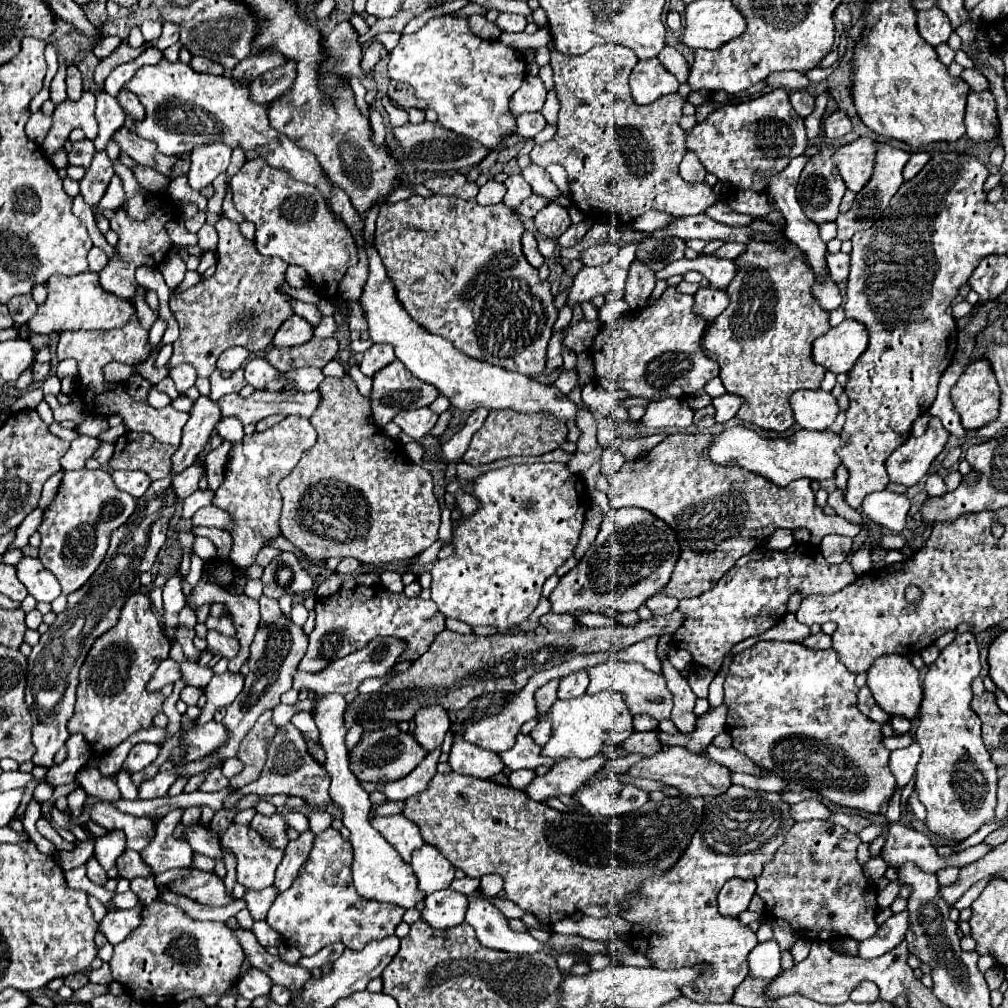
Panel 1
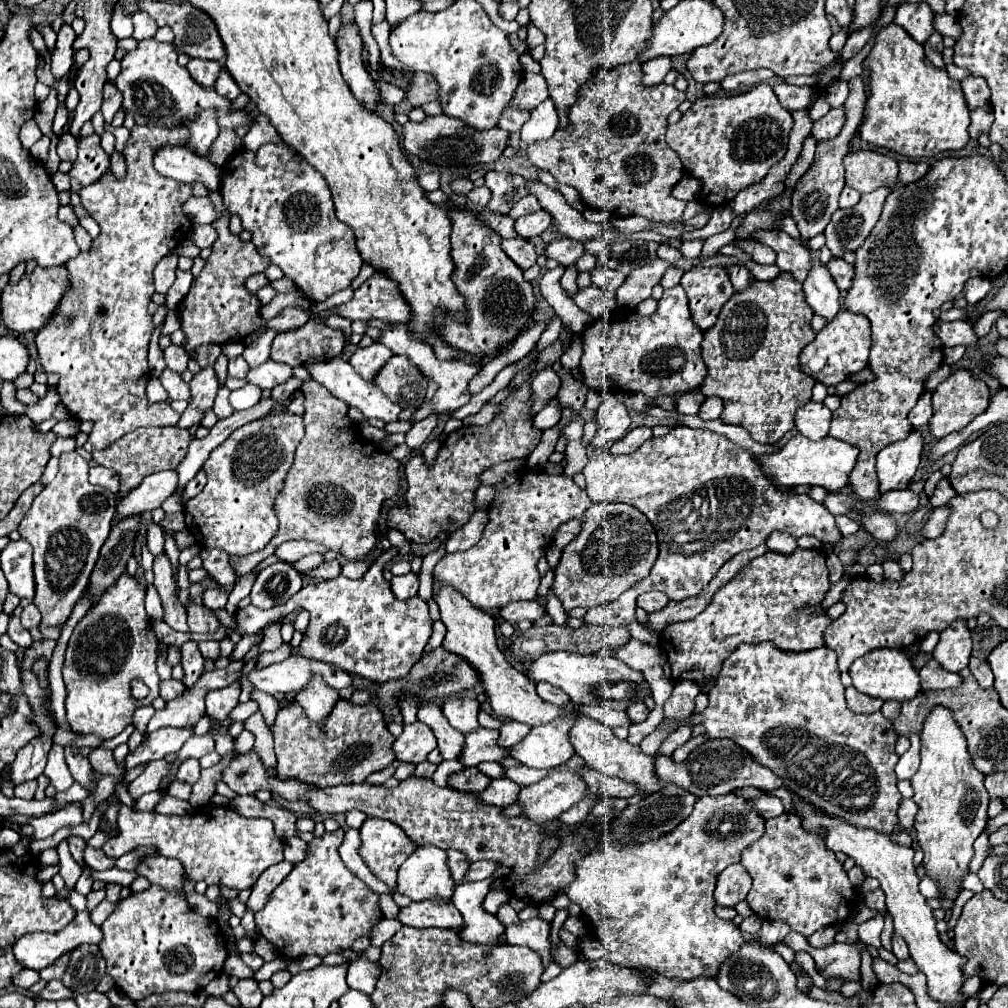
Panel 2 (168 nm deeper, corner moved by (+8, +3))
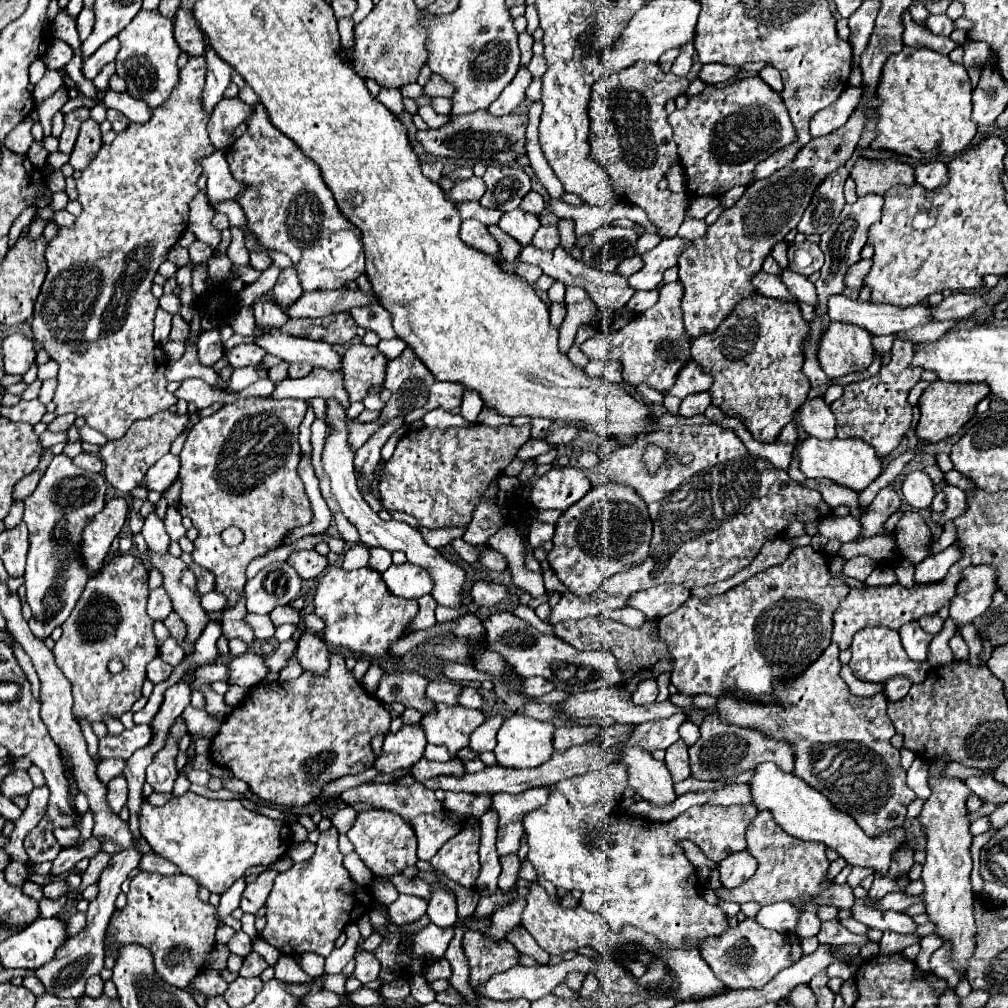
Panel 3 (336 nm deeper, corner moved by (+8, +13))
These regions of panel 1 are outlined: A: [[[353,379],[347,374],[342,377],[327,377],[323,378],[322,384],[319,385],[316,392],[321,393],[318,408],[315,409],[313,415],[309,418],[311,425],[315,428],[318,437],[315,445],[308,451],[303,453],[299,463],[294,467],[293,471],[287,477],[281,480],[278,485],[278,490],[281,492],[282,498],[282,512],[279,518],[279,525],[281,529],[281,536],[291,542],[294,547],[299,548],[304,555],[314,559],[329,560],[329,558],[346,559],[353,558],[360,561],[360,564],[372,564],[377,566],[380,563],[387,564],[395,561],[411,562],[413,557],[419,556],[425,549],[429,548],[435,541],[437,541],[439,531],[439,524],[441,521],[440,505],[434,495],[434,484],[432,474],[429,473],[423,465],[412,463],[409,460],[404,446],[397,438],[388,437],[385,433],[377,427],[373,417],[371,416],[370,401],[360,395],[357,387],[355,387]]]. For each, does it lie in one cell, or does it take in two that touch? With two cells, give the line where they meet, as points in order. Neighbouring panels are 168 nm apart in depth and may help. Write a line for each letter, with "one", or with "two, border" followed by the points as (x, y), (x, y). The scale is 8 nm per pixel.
A: one

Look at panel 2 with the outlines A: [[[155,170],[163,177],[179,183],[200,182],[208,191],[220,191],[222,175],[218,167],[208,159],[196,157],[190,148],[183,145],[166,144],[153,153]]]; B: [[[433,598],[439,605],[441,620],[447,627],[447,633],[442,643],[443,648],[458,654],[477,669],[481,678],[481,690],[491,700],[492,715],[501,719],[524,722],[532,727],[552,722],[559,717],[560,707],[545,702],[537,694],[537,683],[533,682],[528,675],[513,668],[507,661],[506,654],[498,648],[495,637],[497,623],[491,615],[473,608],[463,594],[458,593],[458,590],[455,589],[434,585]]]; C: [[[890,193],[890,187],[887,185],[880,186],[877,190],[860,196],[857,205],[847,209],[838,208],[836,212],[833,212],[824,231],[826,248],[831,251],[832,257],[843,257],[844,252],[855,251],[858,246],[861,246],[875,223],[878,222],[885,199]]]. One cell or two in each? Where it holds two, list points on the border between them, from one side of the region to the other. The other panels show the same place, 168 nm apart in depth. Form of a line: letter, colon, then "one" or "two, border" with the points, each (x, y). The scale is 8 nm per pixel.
A: one
B: one
C: one

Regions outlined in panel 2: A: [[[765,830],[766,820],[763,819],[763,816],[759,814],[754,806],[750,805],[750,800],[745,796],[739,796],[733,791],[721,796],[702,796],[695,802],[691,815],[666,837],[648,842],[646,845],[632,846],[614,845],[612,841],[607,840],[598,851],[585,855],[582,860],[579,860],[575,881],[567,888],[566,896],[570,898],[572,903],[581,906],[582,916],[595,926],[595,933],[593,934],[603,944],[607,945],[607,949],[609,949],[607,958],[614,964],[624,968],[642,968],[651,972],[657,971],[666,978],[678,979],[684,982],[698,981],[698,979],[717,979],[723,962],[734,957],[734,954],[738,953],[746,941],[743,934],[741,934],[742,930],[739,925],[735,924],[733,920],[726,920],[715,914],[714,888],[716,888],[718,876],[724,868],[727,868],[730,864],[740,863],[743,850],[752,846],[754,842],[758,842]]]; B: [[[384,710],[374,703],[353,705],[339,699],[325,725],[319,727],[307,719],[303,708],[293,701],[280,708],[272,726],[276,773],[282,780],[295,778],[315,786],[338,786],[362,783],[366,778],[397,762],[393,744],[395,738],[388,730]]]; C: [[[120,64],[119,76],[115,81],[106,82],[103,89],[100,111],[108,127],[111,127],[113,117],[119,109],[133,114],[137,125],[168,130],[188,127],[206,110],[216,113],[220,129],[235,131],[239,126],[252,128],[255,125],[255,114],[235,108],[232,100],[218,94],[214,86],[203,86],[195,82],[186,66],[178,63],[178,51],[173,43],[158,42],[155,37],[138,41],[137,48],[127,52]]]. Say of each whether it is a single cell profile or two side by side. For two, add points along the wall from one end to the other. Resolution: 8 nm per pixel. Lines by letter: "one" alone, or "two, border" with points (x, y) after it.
A: one
B: one
C: two, border (114, 81), (114, 86), (121, 95), (122, 108)

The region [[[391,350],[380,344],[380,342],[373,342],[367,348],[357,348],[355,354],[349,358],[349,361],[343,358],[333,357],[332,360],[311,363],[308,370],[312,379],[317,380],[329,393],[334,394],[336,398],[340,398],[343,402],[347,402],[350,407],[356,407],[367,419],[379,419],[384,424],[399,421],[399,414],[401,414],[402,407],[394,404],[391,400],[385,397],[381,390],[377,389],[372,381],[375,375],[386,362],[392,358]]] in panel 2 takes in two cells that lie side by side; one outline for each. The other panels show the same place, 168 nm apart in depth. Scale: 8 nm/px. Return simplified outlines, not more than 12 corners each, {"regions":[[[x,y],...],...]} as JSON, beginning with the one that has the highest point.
{"regions":[[[373,342],[349,358],[355,372],[372,382],[392,358],[391,350]],[[349,361],[311,363],[312,379],[367,419],[399,421],[402,407]]]}

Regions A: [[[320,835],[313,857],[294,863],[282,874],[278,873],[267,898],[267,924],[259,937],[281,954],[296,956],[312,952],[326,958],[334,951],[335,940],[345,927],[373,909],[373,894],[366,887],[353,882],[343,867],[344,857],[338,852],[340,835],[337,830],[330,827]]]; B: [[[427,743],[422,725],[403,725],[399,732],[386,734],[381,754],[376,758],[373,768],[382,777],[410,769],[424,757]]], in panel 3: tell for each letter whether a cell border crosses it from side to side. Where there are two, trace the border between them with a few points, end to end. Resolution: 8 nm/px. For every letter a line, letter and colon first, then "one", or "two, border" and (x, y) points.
A: one
B: one

